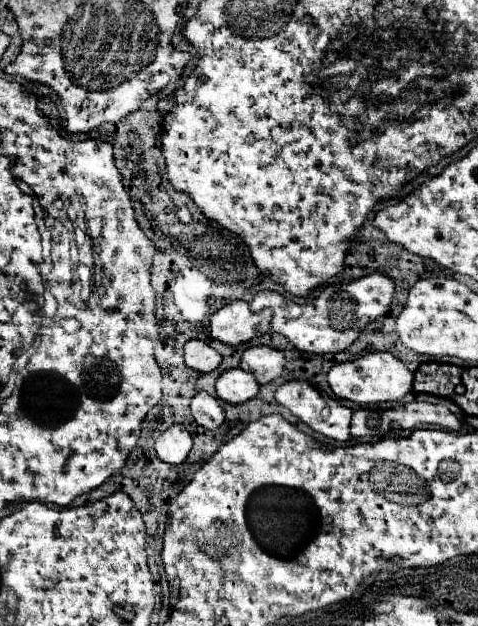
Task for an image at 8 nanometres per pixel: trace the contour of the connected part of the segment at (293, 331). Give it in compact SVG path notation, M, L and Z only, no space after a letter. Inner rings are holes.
M372 273L356 281L330 285L322 291L318 299L310 299L304 305L286 301L278 293L262 291L254 297L250 309L254 313L262 309L272 309L270 329L274 333L284 335L288 341L292 341L292 345L298 351L324 355L324 353L346 351L356 341L366 323L374 321L376 317L382 317L388 311L392 297L394 297L394 281L382 273Z

